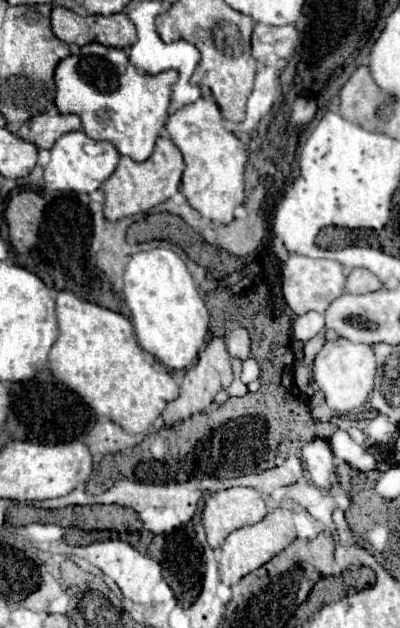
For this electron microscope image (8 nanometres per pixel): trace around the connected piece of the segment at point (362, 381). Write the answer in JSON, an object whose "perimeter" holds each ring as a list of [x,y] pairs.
{"perimeter":[[[333,339],[323,345],[313,363],[313,379],[319,389],[325,393],[325,401],[335,411],[351,411],[361,407],[369,393],[373,391],[375,381],[375,355],[373,347],[365,343],[353,343],[347,339]]]}

